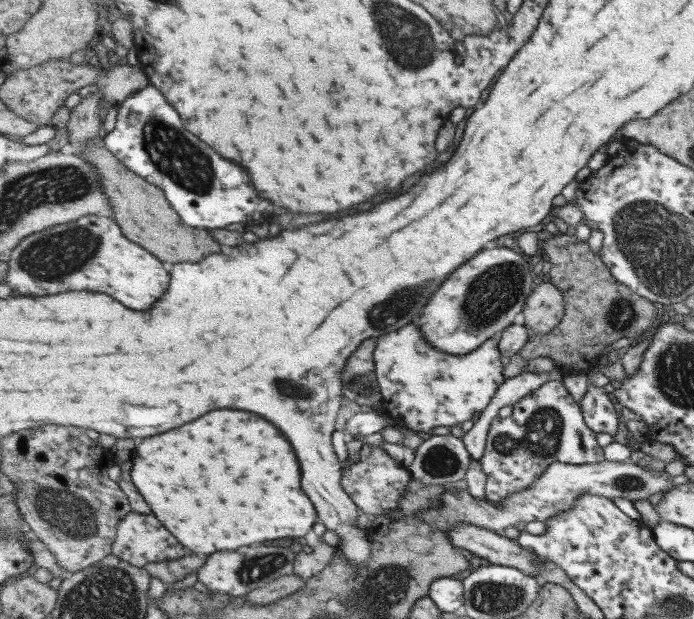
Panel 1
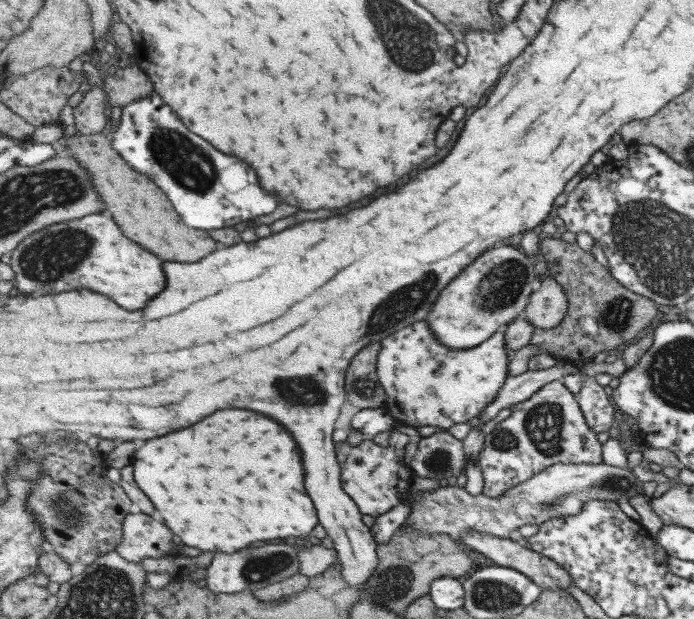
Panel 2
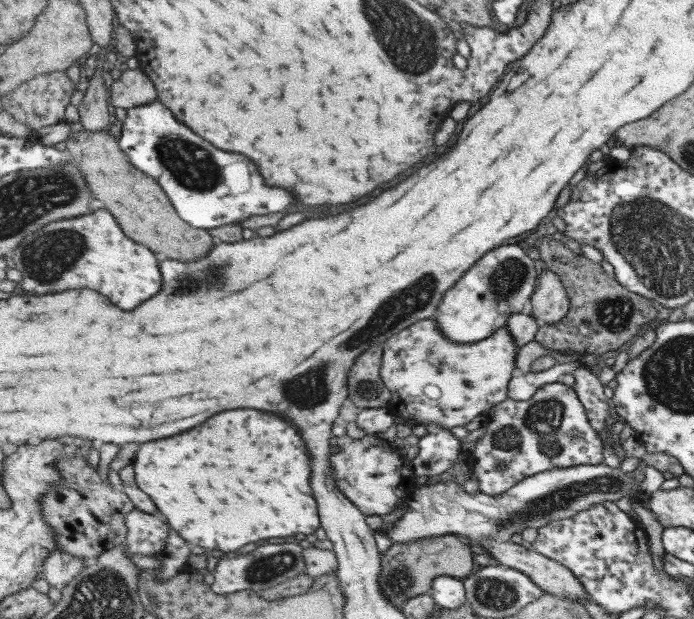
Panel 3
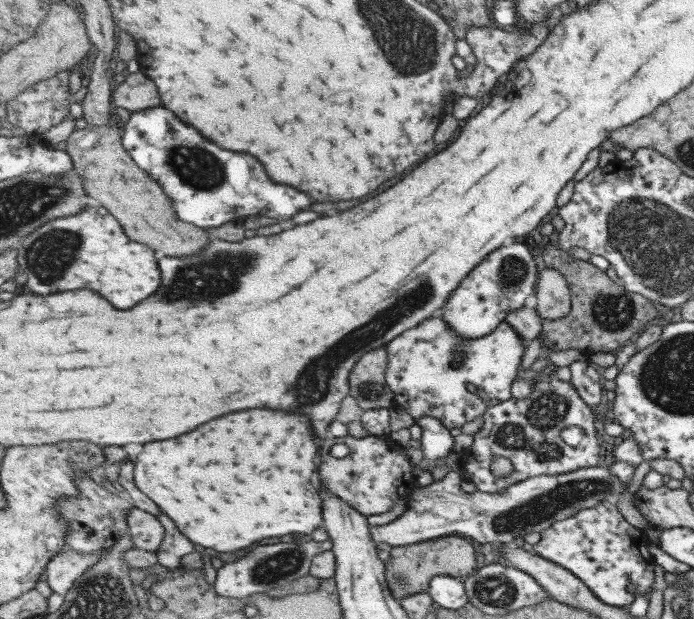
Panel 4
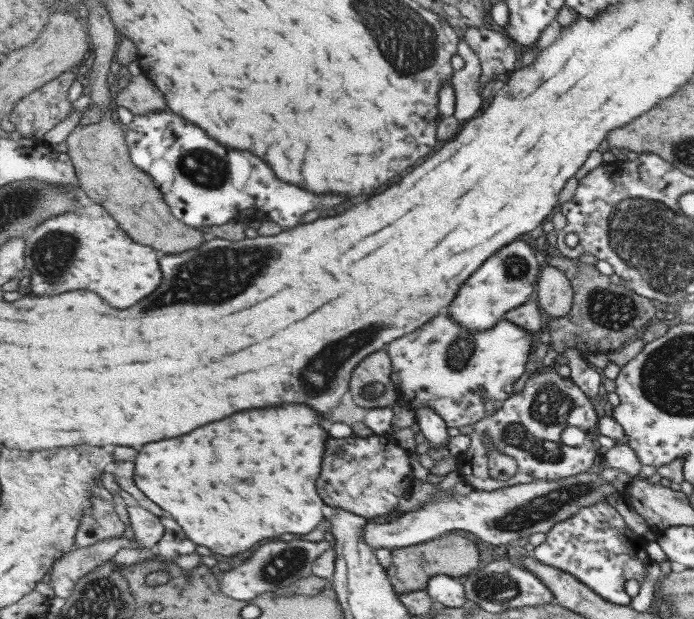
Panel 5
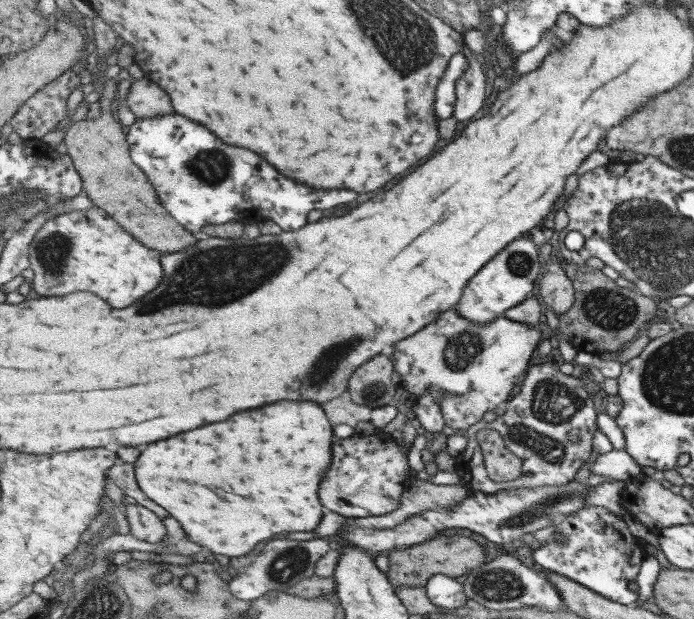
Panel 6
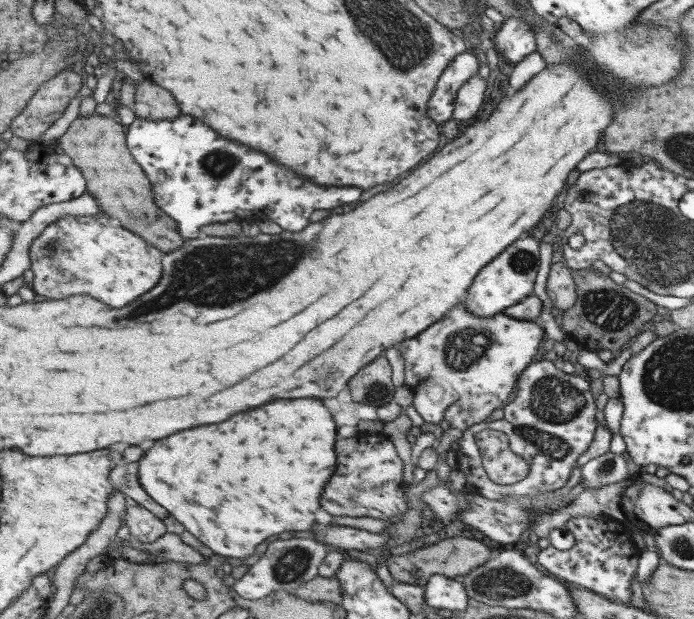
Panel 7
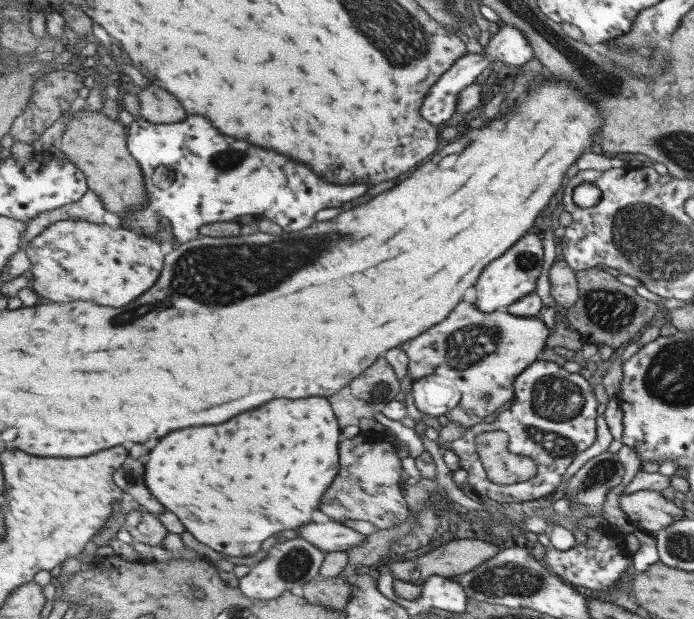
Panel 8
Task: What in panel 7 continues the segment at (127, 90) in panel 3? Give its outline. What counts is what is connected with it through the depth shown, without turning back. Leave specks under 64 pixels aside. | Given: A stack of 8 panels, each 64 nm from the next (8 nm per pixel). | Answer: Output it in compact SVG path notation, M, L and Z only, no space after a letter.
M144 80L136 86L134 96L134 108L136 117L144 119L155 119L155 121L165 119L175 119L181 114L173 94L169 90Z

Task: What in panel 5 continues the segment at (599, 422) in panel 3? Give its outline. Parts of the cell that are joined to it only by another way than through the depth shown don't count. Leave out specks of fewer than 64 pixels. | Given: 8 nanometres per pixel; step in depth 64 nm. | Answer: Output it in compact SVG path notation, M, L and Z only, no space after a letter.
M565 348L565 352L561 353L563 359L567 360L567 364L570 372L568 377L579 386L583 388L583 392L587 396L598 403L599 390L601 390L601 384L605 376L603 373L592 367L586 359L582 359L579 355L577 348Z

